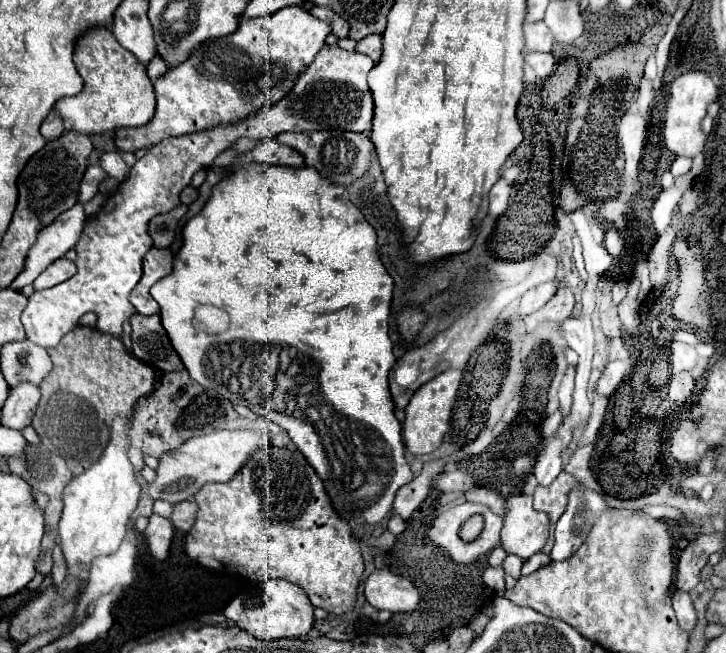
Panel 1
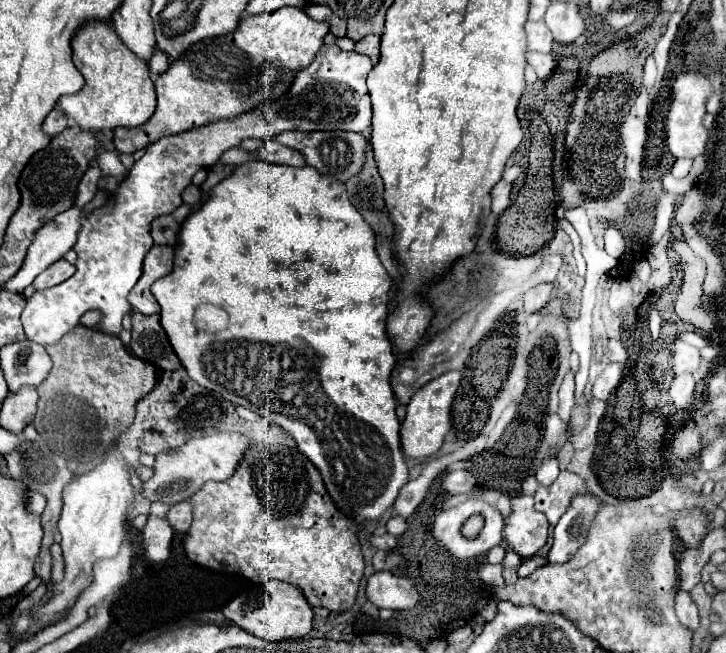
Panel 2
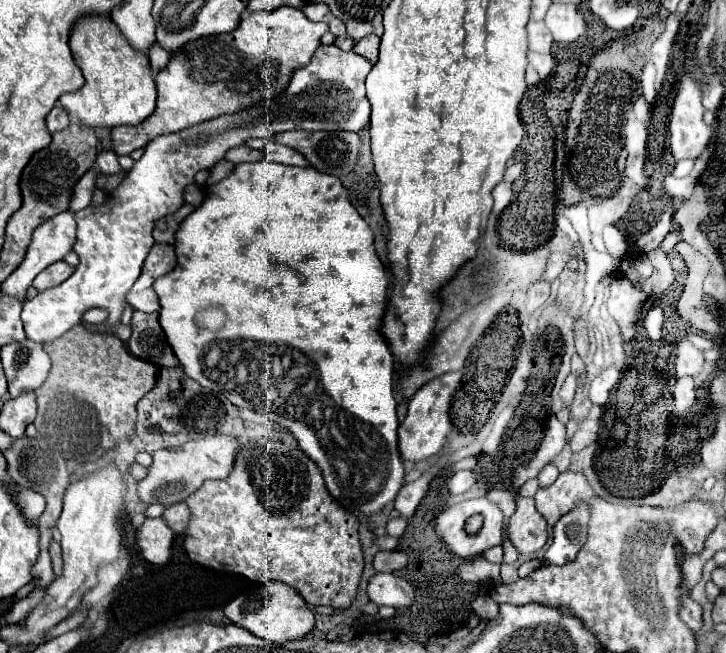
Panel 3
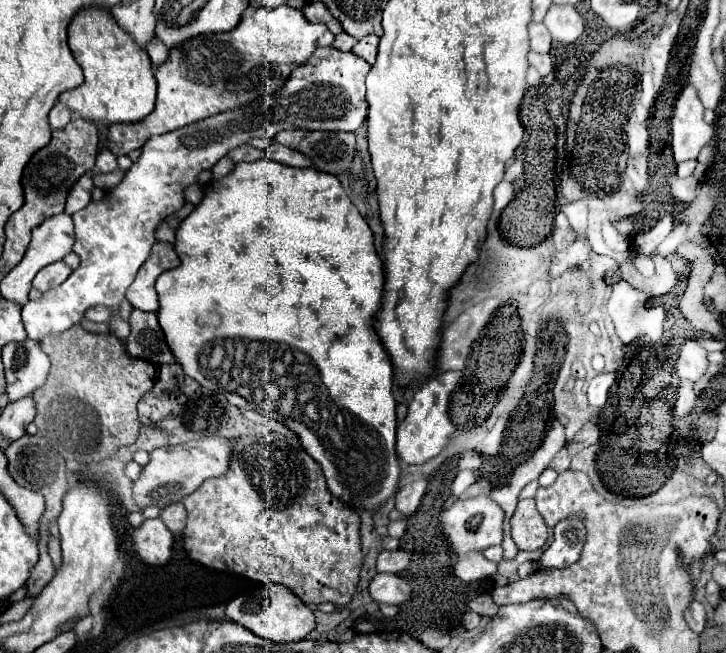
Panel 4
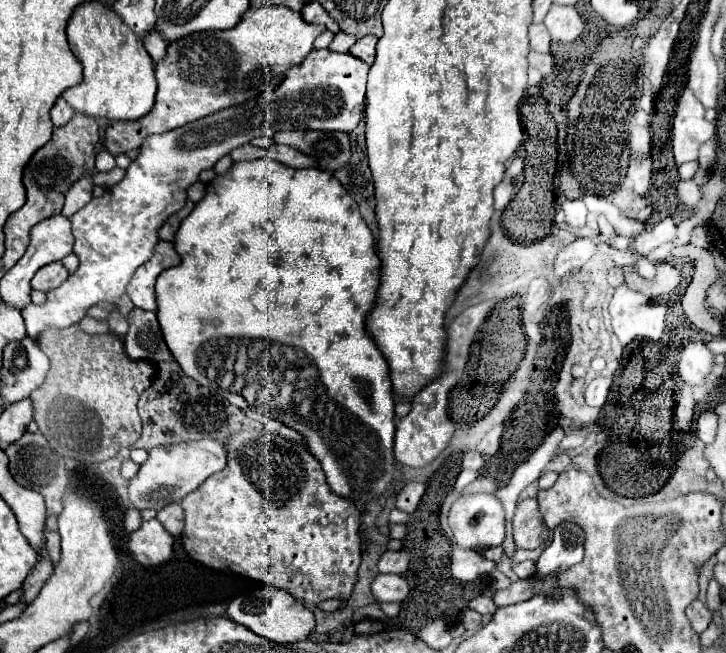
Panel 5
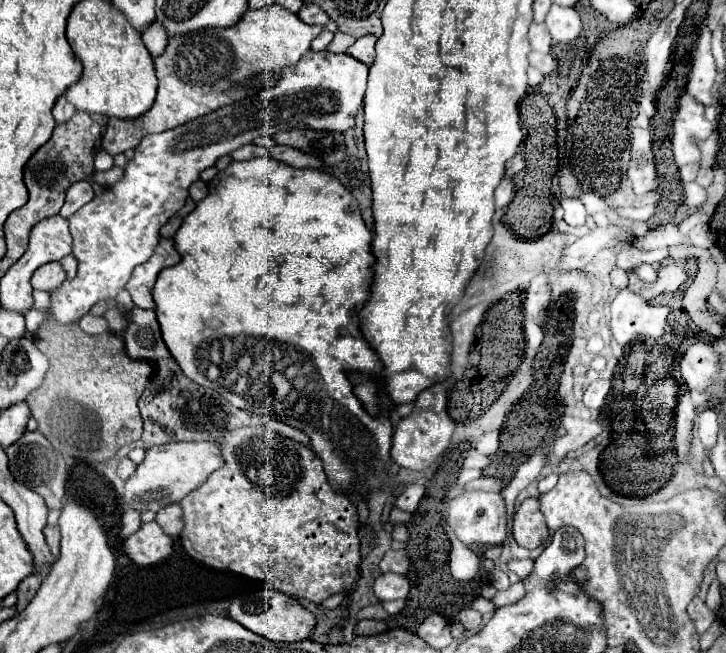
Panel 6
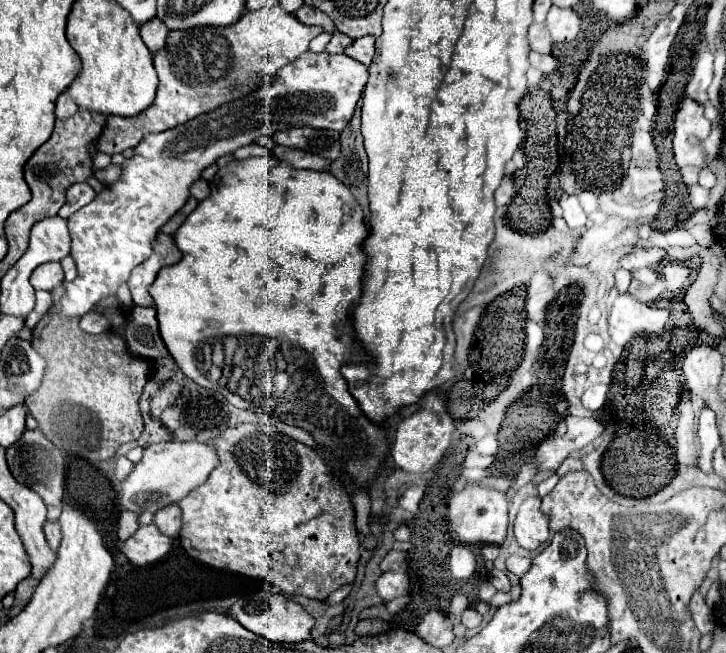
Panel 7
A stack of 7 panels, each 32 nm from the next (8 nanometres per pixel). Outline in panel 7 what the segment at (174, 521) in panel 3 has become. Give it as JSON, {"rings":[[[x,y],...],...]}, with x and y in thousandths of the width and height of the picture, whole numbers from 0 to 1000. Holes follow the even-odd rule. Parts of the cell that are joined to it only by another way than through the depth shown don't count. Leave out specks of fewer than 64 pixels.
{"rings":[[[231,772],[226,775],[223,781],[218,781],[212,787],[212,796],[209,802],[229,821],[240,824],[245,821],[248,815],[248,802],[251,802],[251,784],[248,784],[248,775],[245,772]]]}

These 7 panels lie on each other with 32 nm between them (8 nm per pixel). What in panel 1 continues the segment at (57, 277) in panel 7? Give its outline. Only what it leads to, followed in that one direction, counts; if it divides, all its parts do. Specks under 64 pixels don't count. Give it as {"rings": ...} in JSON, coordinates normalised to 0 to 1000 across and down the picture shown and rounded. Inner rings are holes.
{"rings":[[[83,395],[77,401],[72,401],[50,429],[47,429],[47,444],[63,444],[63,441],[72,441],[94,426],[99,426],[105,420],[105,404],[91,398],[91,395]]]}

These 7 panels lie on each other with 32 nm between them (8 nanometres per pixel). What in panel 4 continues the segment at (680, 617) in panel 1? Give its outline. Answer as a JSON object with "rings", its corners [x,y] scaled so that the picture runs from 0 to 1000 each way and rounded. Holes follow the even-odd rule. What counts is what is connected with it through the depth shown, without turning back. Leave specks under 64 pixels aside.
{"rings":[[[955,919],[950,928],[942,936],[942,945],[950,962],[959,969],[967,969],[971,963],[974,953],[974,940],[970,928]]]}

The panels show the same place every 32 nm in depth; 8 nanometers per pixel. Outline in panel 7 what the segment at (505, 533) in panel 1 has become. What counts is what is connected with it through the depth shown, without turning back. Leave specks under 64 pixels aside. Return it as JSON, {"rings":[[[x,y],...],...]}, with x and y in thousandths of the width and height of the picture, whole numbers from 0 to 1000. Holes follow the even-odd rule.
{"rings":[[[725,763],[713,781],[708,799],[708,818],[713,833],[725,842],[738,842],[758,824],[755,790],[744,781],[744,763]]]}

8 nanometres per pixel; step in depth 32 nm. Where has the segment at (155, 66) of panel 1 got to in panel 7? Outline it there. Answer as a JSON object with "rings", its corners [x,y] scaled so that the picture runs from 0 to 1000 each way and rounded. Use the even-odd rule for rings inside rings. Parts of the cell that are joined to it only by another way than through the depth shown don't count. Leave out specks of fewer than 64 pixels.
{"rings":[[[212,28],[212,31],[201,34],[201,37],[196,37],[193,49],[196,49],[198,67],[209,77],[209,83],[218,80],[220,74],[226,74],[229,55],[231,55],[231,43],[229,43],[218,28]]]}

